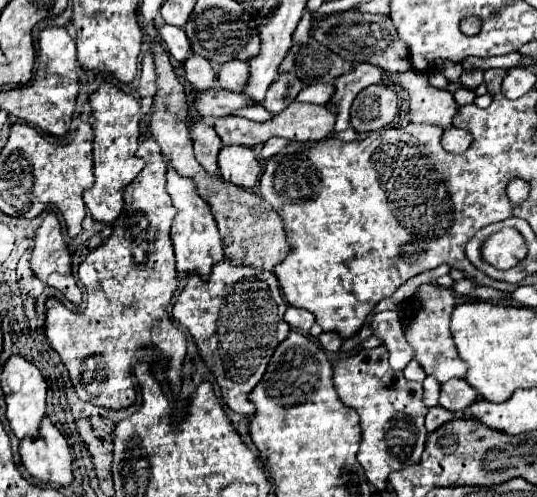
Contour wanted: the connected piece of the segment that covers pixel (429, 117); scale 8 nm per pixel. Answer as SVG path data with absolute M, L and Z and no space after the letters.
M409 69L403 75L389 73L387 81L407 89L411 123L431 123L431 125L441 125L441 127L451 125L451 119L455 111L459 109L459 105L455 107L455 99L449 91L435 89L429 83L427 73L421 75L417 69Z

